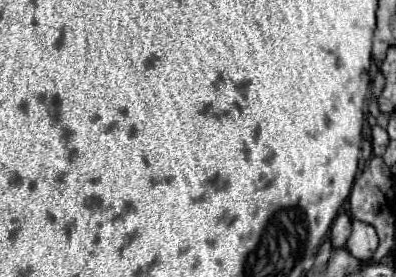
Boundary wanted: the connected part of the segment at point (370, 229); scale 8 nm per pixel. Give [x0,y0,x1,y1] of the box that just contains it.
[345,221,379,261]

